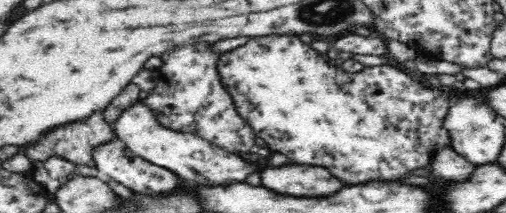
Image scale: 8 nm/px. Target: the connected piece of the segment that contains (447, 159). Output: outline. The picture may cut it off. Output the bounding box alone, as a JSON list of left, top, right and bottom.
[431,147,475,180]

